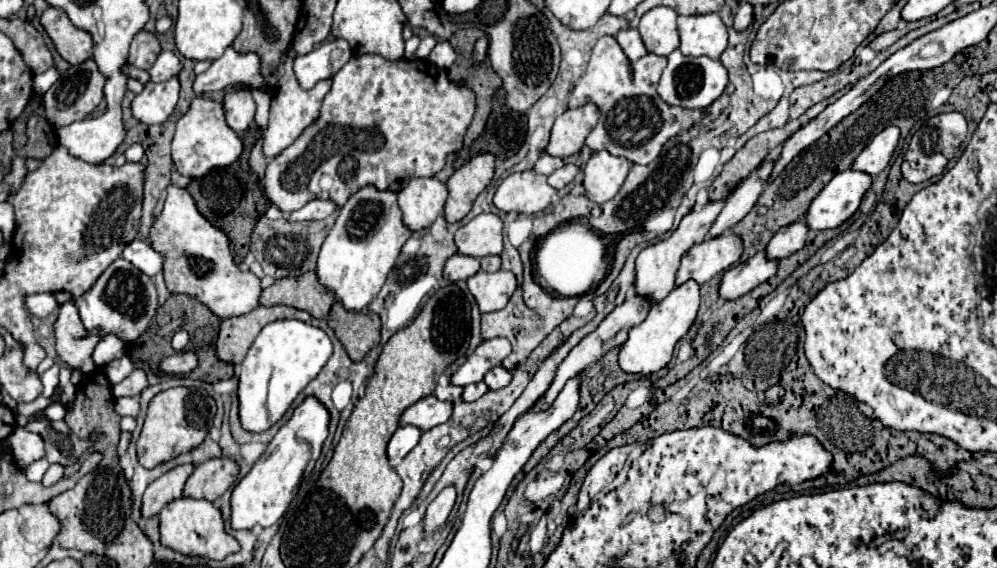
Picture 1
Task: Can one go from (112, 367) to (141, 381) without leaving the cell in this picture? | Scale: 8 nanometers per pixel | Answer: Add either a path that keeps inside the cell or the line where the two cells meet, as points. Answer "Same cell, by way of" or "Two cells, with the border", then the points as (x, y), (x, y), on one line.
Two cells, with the border (113, 386), (127, 378), (127, 376), (129, 376), (129, 374), (131, 374), (131, 372), (136, 367)

